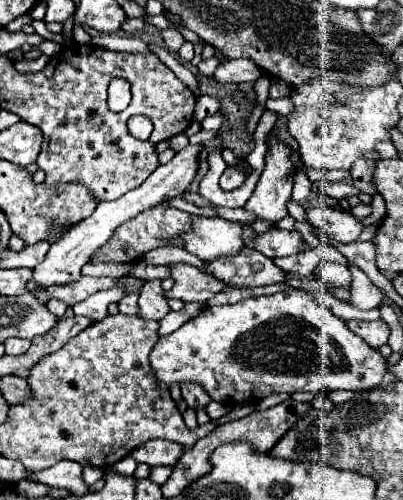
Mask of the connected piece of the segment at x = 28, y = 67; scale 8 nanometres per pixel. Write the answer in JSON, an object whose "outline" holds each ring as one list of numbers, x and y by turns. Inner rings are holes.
{"outline":[[42,54,40,58,36,58,36,60,18,60,18,62,16,62,16,70,18,70,18,72,24,72,24,74,26,74,26,72,40,72,40,70,48,64,48,60,50,60,50,58,44,56,44,54]]}

